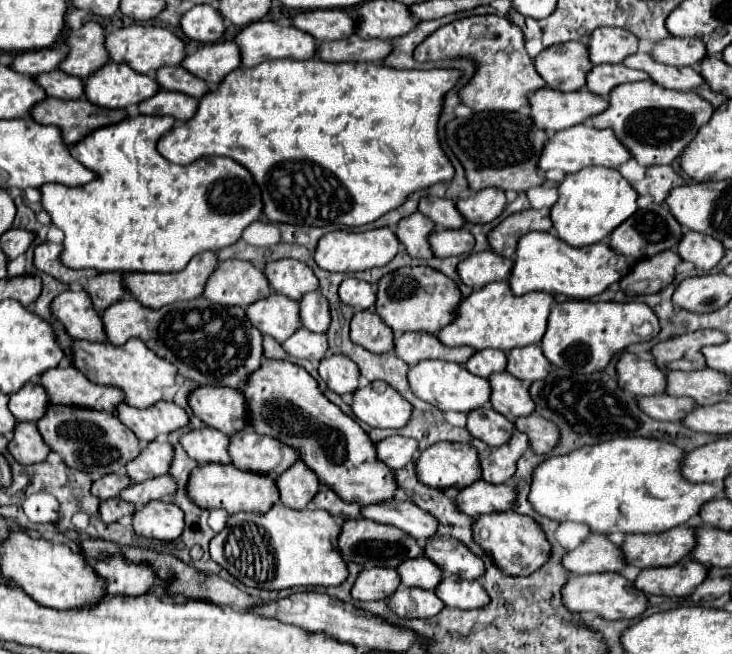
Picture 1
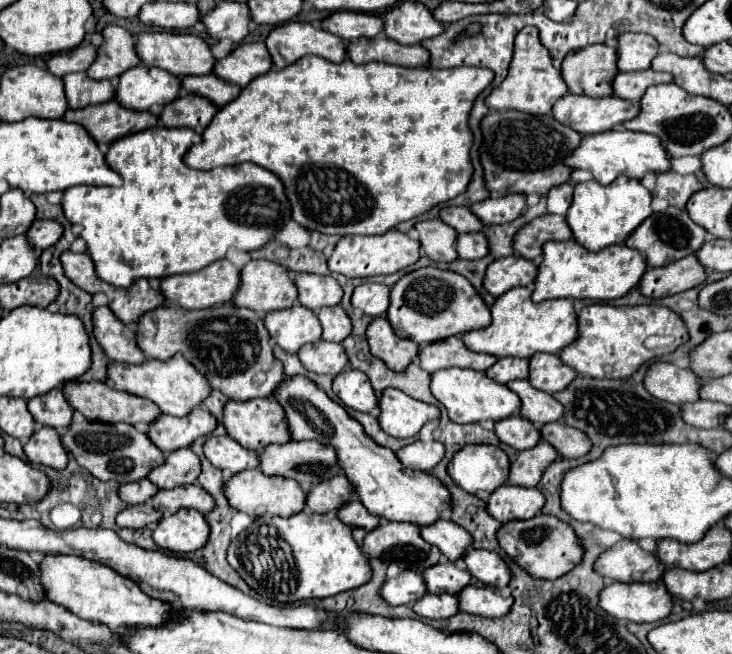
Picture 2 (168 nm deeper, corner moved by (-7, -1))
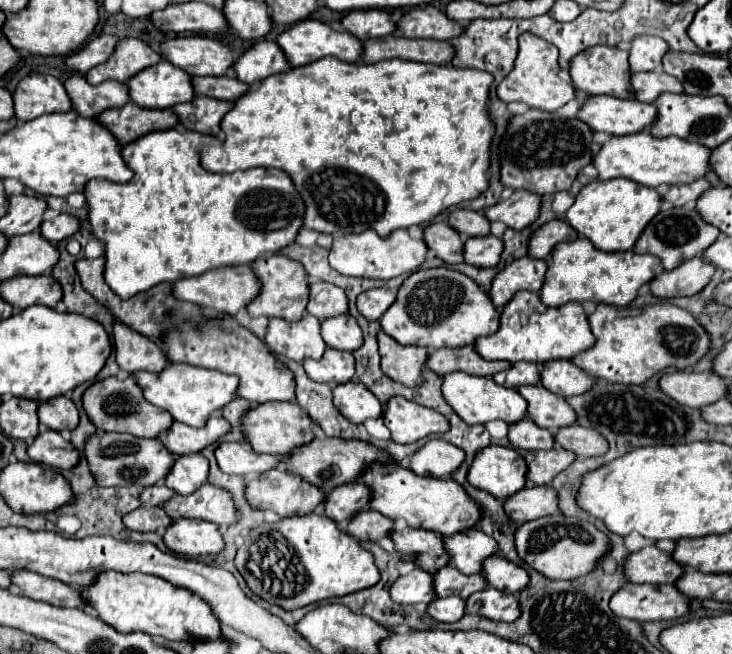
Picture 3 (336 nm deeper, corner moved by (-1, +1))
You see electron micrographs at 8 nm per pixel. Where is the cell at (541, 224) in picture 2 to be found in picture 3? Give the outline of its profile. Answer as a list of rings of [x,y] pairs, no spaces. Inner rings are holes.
[[[551,220],[545,226],[541,226],[531,242],[529,242],[529,256],[533,258],[549,258],[553,248],[561,242],[571,242],[577,238],[577,232],[563,220]]]

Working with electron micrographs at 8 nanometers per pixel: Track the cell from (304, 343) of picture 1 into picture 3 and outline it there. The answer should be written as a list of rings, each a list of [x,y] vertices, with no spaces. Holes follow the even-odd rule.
[[[327,348],[327,354],[323,354],[319,362],[307,360],[303,362],[303,368],[311,380],[337,386],[351,382],[355,374],[355,358],[351,352],[339,352]]]

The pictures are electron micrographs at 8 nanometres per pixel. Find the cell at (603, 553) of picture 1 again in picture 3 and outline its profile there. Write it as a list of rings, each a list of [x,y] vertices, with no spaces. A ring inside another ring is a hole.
[[[643,548],[627,558],[625,574],[635,584],[675,584],[683,574],[683,566],[667,552]]]

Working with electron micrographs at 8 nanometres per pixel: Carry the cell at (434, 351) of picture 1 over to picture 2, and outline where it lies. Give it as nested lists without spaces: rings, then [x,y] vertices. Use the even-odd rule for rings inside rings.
[[[449,336],[445,340],[419,346],[417,356],[419,356],[419,366],[429,374],[451,366],[485,372],[489,366],[497,362],[497,358],[491,354],[479,354],[479,352],[467,350],[459,336]]]

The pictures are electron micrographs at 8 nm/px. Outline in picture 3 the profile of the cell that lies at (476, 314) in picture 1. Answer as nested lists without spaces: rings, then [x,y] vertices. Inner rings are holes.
[[[517,292],[513,296],[513,300],[503,308],[501,314],[501,326],[493,336],[487,338],[479,338],[479,342],[475,344],[475,348],[479,350],[479,354],[485,360],[507,360],[507,362],[535,362],[535,364],[545,364],[551,360],[571,360],[575,358],[575,354],[585,352],[589,348],[595,346],[595,336],[591,334],[591,326],[587,320],[587,314],[583,312],[583,306],[579,302],[569,302],[567,306],[561,308],[549,308],[541,302],[539,294],[535,292]]]

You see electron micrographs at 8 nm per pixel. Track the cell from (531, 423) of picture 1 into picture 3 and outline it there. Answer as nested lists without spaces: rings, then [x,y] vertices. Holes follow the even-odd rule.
[[[567,426],[561,428],[555,436],[557,446],[575,452],[577,458],[591,458],[591,456],[603,456],[609,450],[607,440],[591,428],[585,426]]]

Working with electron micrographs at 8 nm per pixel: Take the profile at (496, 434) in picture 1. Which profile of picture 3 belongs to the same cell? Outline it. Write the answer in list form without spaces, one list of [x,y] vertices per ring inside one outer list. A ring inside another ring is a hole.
[[[529,418],[509,426],[509,442],[513,448],[521,448],[521,450],[551,450],[551,448],[555,448],[555,436],[549,430],[539,428]]]

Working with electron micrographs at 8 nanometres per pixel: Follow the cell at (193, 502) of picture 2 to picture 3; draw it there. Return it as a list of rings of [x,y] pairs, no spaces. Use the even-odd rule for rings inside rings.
[[[203,484],[199,490],[195,490],[189,496],[177,494],[177,498],[165,502],[163,510],[173,520],[195,518],[195,520],[213,522],[217,526],[231,526],[239,520],[231,492],[215,484]]]

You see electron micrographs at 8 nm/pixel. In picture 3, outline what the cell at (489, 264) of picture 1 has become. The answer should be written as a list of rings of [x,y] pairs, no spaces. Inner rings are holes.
[[[531,256],[513,260],[493,280],[493,286],[491,286],[493,304],[497,308],[503,308],[519,290],[539,292],[545,280],[545,272],[547,272],[545,260],[535,260]]]

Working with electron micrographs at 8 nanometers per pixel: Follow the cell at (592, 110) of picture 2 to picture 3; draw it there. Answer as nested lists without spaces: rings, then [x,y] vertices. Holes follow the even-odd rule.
[[[591,96],[583,104],[579,118],[597,132],[607,132],[611,136],[627,136],[627,134],[637,134],[651,128],[653,122],[657,120],[657,106],[645,104],[639,100],[619,100],[615,96]]]

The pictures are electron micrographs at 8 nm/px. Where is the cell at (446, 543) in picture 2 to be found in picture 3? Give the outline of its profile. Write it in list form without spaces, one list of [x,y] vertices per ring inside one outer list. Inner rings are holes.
[[[477,528],[463,530],[461,534],[443,540],[447,552],[453,556],[451,564],[455,564],[463,574],[483,574],[483,562],[499,552],[497,542]]]

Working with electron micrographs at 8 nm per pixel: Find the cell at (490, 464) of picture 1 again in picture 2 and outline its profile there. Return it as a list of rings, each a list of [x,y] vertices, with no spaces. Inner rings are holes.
[[[541,440],[537,446],[519,452],[517,456],[511,458],[511,468],[509,468],[509,478],[507,484],[513,486],[537,486],[537,482],[541,480],[541,472],[547,468],[547,464],[551,464],[557,456],[557,450]]]

